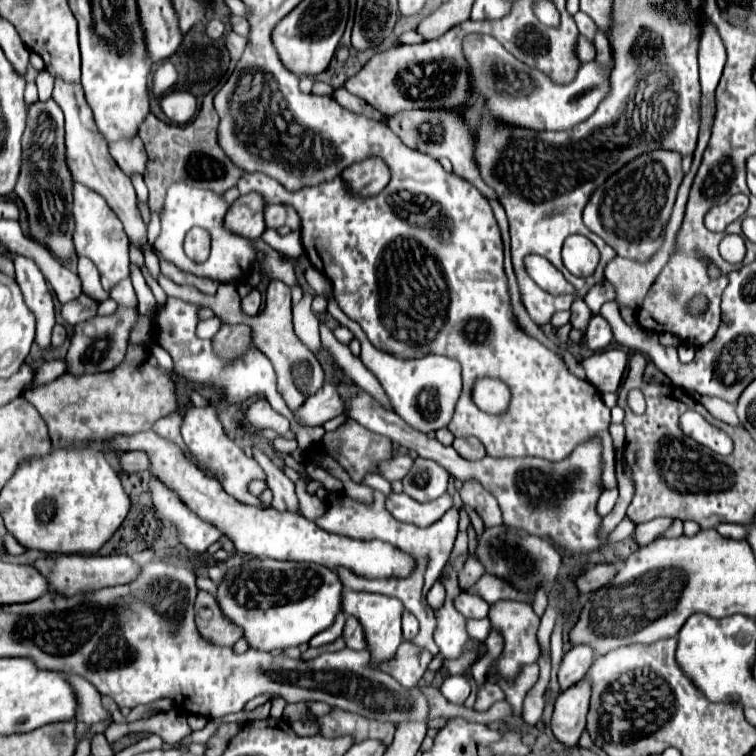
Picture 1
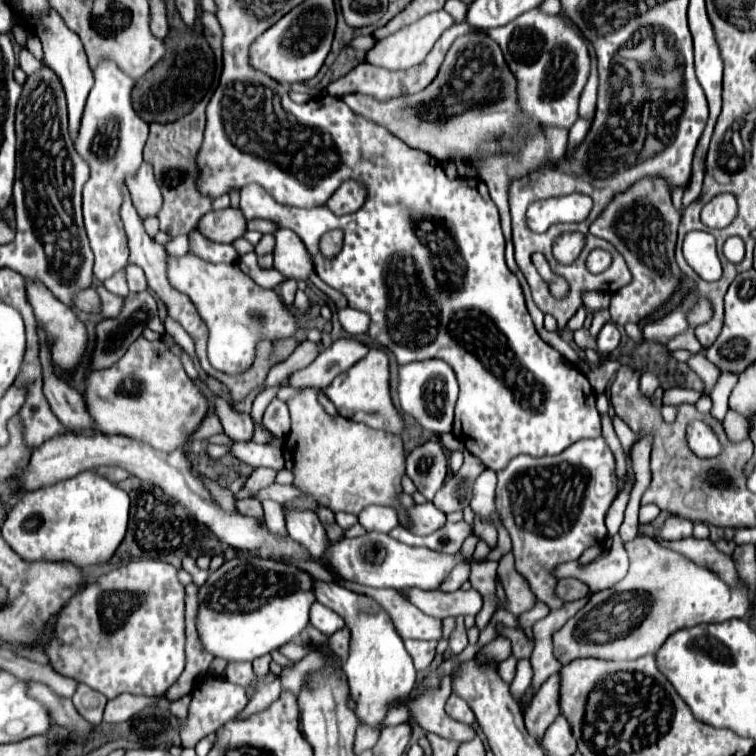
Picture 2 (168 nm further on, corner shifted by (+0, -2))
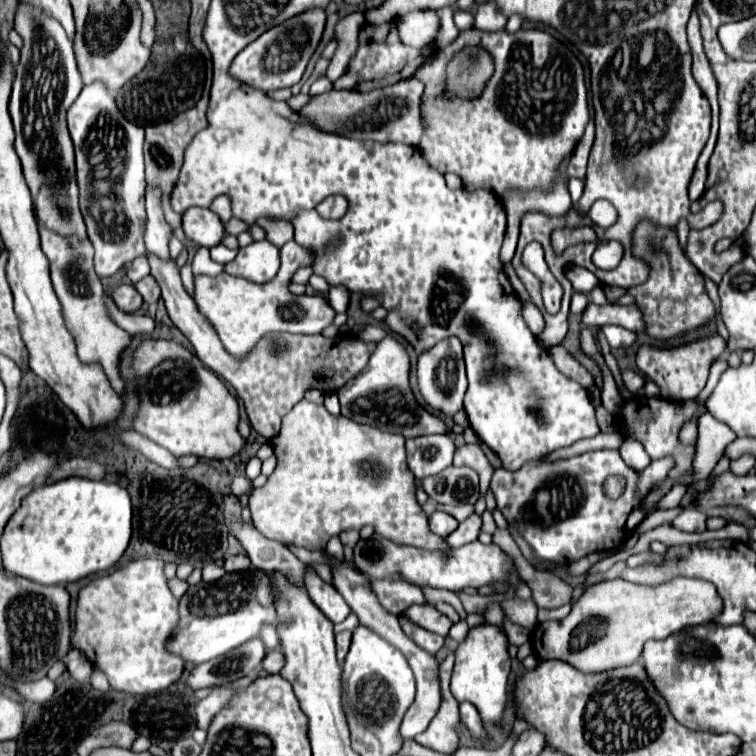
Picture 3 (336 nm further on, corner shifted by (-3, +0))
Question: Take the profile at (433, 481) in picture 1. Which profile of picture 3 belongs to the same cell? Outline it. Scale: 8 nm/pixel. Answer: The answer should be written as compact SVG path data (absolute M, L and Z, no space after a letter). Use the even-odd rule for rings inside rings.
M424 435L406 439L408 467L416 479L436 475L448 465L454 457L454 441L448 435Z

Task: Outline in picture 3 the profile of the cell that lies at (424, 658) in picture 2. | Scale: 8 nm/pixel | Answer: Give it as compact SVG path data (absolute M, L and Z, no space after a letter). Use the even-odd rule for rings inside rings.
M400 617L400 625L402 625L404 633L406 633L416 645L420 645L422 649L426 649L426 651L432 653L432 655L436 655L436 651L444 645L444 637L442 637L442 635L436 635L436 633L432 633L432 631L426 631L426 629L414 625L414 623L412 623L410 619L406 619L406 617Z

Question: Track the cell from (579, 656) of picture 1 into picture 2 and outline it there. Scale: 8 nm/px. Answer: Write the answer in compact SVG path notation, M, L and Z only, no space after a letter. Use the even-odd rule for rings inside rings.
M551 675L543 687L533 697L525 713L525 727L533 737L541 737L545 729L555 721L559 711L559 691L561 691L561 675Z

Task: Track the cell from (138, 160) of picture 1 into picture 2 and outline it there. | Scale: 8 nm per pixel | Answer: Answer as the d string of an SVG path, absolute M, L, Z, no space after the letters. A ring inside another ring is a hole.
M143 161L135 175L127 175L125 183L141 219L149 215L157 215L157 211L161 209L161 191L155 183L153 167Z

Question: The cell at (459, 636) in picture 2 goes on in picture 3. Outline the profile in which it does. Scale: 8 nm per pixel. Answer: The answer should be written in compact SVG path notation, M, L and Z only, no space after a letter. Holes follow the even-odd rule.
M451 653L439 665L442 705L440 705L434 721L428 725L428 729L416 737L416 741L420 745L447 754L454 753L458 749L459 743L459 738L454 731L456 723L460 723L458 701L452 697L450 691L454 661L455 655Z

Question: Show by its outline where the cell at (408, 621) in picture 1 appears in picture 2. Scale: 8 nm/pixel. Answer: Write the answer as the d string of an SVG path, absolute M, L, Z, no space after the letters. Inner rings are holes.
M361 587L359 593L371 595L389 611L389 615L397 627L397 633L403 639L423 639L423 641L435 639L437 641L441 637L441 621L425 615L415 605L407 603L397 589Z

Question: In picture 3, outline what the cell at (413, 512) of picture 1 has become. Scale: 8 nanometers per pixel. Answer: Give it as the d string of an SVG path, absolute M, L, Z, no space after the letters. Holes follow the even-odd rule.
M434 511L434 515L430 517L430 529L440 537L448 537L456 527L458 521L446 511Z

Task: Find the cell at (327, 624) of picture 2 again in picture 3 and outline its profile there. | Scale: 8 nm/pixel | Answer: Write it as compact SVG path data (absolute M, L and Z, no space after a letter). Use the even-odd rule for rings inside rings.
M306 565L306 569L304 569L304 585L308 589L308 595L316 603L316 607L332 623L342 623L350 615L350 607L344 601L344 597L340 597L340 593L330 583L324 583L316 575L316 571L312 569L312 565Z

